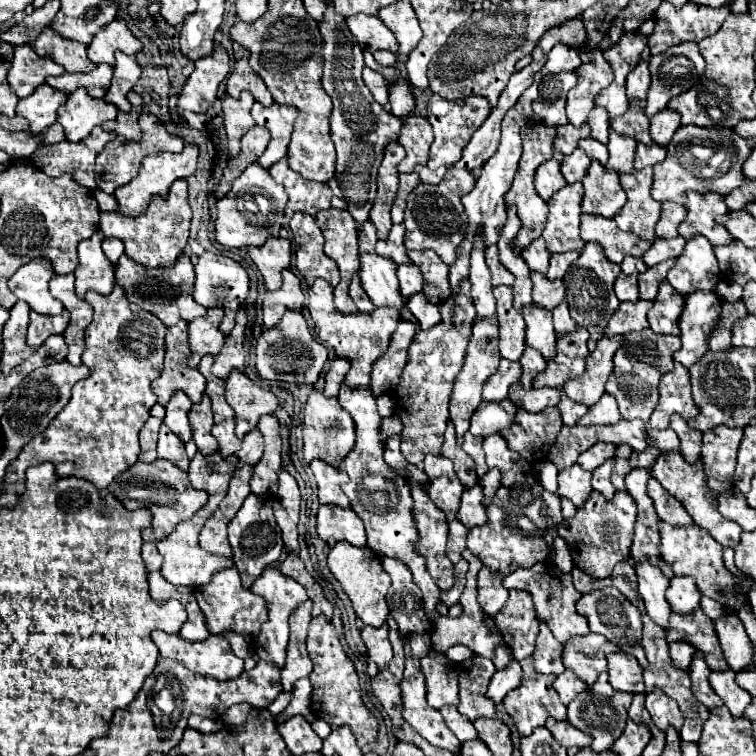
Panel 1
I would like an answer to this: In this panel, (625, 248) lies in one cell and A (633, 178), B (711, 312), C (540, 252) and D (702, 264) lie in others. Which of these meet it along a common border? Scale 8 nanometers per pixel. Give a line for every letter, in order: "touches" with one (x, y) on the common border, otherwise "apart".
A: touches (630, 231)
B: apart
C: apart
D: apart

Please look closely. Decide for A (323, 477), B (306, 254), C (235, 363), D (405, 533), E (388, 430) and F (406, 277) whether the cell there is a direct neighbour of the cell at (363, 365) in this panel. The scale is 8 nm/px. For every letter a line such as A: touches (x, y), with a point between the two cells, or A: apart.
A: apart
B: touches (323, 280)
C: apart
D: touches (355, 386)
E: apart
F: apart

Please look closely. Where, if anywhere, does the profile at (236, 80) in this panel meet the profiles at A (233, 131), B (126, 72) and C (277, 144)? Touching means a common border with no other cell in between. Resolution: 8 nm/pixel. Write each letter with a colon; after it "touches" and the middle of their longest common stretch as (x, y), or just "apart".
A: touches (240, 94)
B: apart
C: touches (263, 105)

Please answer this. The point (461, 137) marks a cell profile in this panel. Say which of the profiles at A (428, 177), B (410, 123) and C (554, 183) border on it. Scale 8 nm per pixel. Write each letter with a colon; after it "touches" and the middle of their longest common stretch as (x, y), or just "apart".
A: touches (436, 168)
B: touches (433, 138)
C: apart

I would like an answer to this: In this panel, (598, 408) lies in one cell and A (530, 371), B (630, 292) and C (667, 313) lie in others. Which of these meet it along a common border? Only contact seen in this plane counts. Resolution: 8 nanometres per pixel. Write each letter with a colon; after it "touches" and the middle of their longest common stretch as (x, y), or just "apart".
A: apart
B: apart
C: apart

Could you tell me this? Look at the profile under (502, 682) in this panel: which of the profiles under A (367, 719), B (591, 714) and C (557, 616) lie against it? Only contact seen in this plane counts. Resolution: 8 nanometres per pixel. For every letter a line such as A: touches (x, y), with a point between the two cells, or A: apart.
A: apart
B: apart
C: apart

